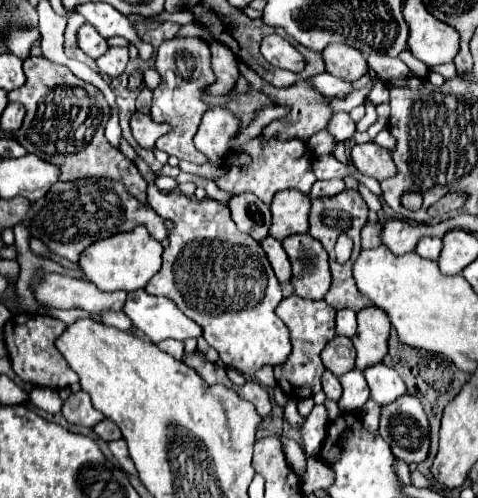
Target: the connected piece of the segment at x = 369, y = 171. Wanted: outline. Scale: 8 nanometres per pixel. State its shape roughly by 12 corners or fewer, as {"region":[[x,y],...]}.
{"region":[[374,141],[352,147],[352,163],[378,181],[396,175],[386,149]]}

